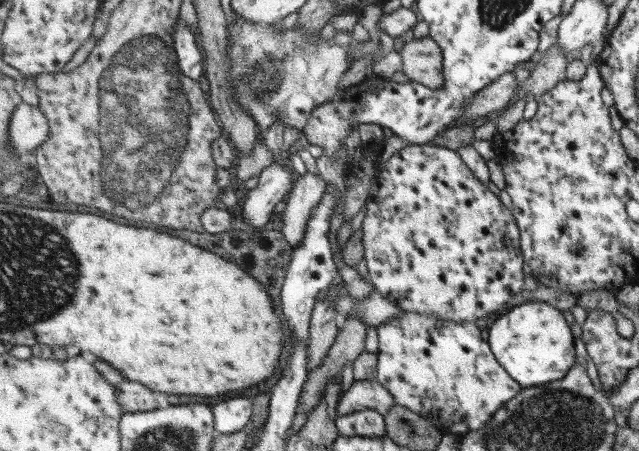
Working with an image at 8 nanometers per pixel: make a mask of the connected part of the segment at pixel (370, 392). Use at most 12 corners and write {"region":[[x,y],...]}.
{"region":[[354,381],[338,403],[339,417],[365,410],[385,416],[395,396],[377,381]]}

